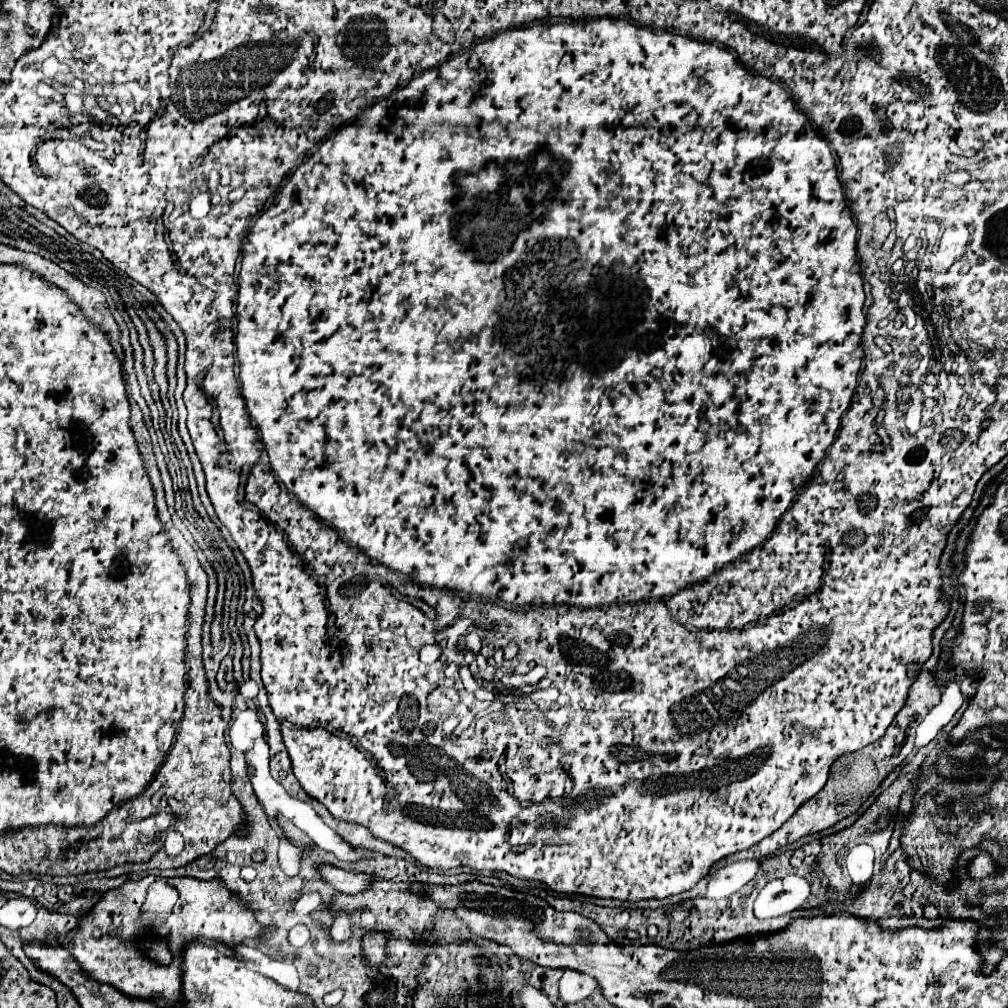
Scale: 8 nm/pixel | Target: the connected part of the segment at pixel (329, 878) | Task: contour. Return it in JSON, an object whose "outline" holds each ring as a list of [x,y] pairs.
{"outline":[[[321,866],[319,872],[327,884],[331,884],[335,890],[339,890],[343,894],[357,894],[357,892],[365,890],[365,886],[371,882],[371,878],[367,874],[347,872],[347,870],[341,870],[335,866]]]}

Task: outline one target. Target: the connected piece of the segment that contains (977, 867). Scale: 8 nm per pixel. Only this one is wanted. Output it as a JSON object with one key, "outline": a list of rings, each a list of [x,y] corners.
{"outline":[[[979,854],[979,856],[969,864],[969,874],[971,874],[971,878],[975,878],[975,880],[985,878],[985,876],[993,876],[993,874],[995,874],[995,868],[993,868],[991,856],[989,856],[989,854]]]}

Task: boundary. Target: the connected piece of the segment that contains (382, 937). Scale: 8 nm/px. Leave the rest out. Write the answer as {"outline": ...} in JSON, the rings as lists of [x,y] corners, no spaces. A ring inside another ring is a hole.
{"outline":[[[369,932],[363,940],[363,954],[369,966],[377,966],[385,960],[385,944],[387,944],[387,934],[385,932]]]}

